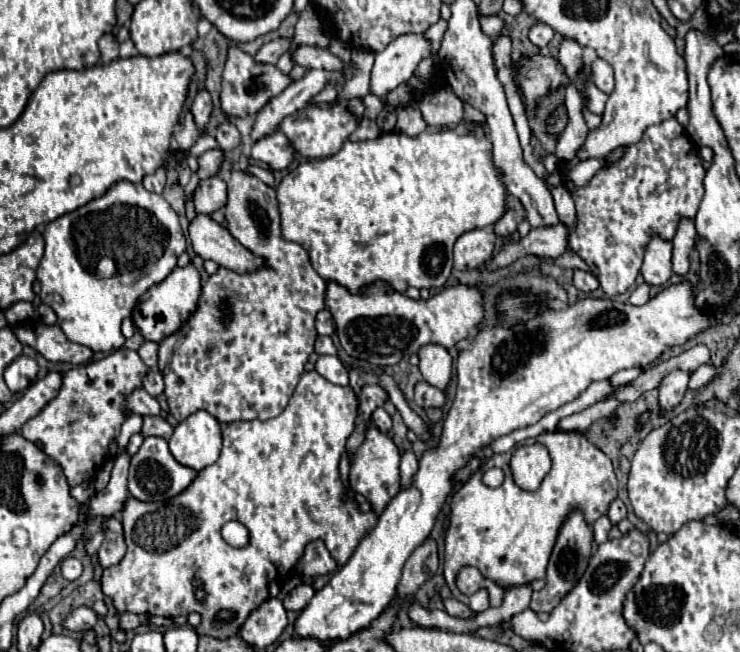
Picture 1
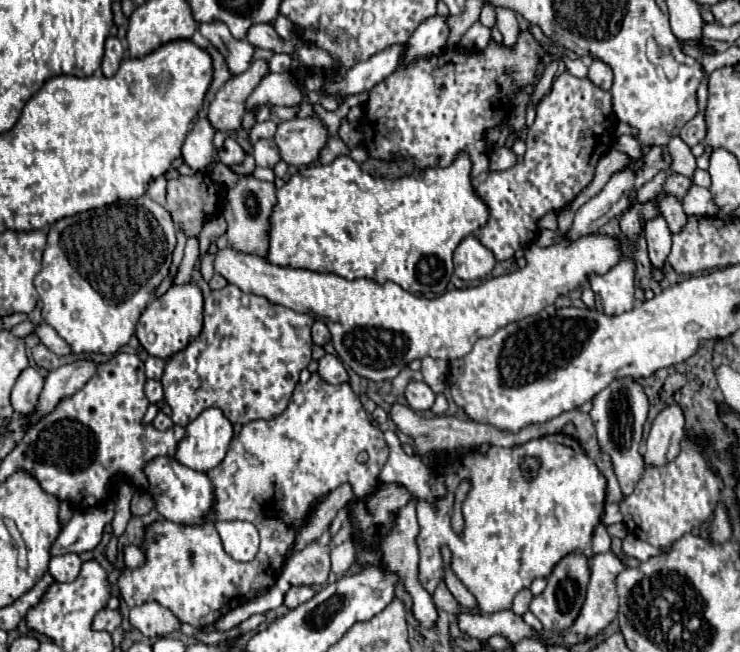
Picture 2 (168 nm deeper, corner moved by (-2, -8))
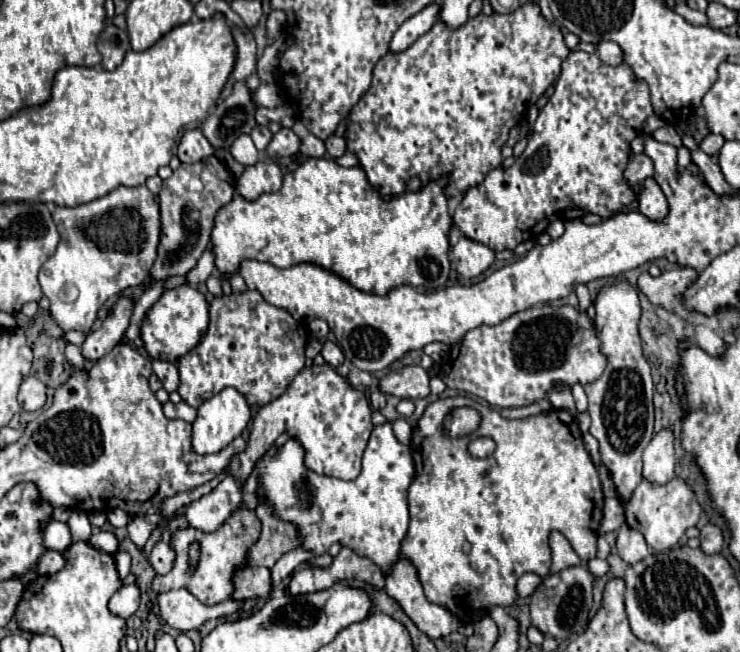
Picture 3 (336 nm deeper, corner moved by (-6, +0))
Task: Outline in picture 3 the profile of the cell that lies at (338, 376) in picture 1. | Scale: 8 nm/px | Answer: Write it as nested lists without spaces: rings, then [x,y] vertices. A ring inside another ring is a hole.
[[[324,342],[324,346],[322,346],[322,356],[324,356],[324,360],[326,360],[326,364],[330,364],[332,368],[338,368],[342,362],[344,362],[344,354],[342,354],[342,350],[334,344],[334,342]]]

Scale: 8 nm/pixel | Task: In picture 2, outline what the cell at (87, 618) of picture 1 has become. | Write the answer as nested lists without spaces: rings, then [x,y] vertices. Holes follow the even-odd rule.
[[[104,608],[104,610],[100,610],[96,616],[94,616],[94,620],[92,620],[92,628],[94,630],[106,630],[106,632],[112,632],[114,628],[118,628],[120,626],[120,612],[118,610],[108,610],[108,608]]]

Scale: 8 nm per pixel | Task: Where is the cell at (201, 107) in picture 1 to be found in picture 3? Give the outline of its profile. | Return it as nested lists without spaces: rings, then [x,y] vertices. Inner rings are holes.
[[[190,130],[182,136],[180,144],[178,144],[178,158],[180,162],[188,162],[188,164],[194,164],[194,162],[200,162],[208,156],[214,154],[214,148],[212,144],[202,136],[200,130]]]

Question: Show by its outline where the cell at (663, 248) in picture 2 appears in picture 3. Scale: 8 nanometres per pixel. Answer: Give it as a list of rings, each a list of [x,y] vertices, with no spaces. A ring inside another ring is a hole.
[[[654,178],[644,180],[642,190],[638,194],[638,208],[652,220],[662,220],[668,214],[666,196]]]

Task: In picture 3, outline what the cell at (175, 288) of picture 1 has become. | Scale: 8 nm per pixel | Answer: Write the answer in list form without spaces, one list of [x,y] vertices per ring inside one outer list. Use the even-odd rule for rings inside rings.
[[[184,284],[160,296],[160,300],[144,316],[140,332],[144,348],[150,354],[150,358],[176,362],[180,356],[190,352],[190,348],[194,348],[200,342],[200,338],[206,334],[206,328],[208,328],[208,302],[196,288]]]

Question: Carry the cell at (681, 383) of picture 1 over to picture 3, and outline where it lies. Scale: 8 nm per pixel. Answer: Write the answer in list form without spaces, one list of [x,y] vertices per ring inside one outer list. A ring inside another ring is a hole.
[[[670,430],[654,434],[652,442],[644,450],[642,478],[652,484],[666,484],[674,476],[674,438]]]

